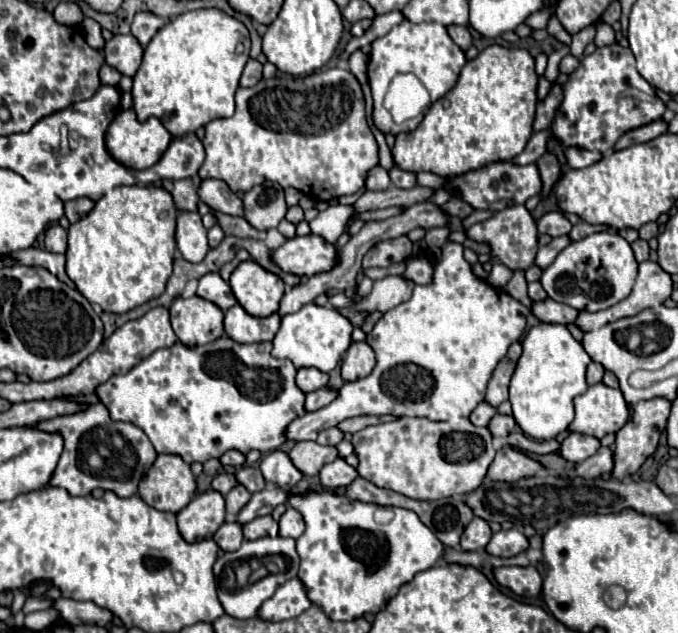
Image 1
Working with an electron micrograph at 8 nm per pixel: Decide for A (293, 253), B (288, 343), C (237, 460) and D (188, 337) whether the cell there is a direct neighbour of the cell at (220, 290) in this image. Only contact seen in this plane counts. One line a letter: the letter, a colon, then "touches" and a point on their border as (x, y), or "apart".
A: apart
B: apart
C: apart
D: touches (210, 302)

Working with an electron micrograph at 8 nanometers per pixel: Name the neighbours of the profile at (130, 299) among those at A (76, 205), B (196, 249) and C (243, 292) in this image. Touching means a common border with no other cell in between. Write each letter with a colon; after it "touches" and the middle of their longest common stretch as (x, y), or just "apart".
A: touches (86, 215)
B: touches (175, 232)
C: apart

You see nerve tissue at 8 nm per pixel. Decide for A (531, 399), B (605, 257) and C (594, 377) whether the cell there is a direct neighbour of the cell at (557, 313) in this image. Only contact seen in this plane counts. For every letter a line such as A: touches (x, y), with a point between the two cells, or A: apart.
A: touches (553, 323)
B: touches (564, 303)
C: apart

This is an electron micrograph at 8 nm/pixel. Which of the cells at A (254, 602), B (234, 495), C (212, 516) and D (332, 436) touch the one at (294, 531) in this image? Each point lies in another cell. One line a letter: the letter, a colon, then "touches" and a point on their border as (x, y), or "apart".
A: touches (287, 537)
B: apart
C: apart
D: apart

